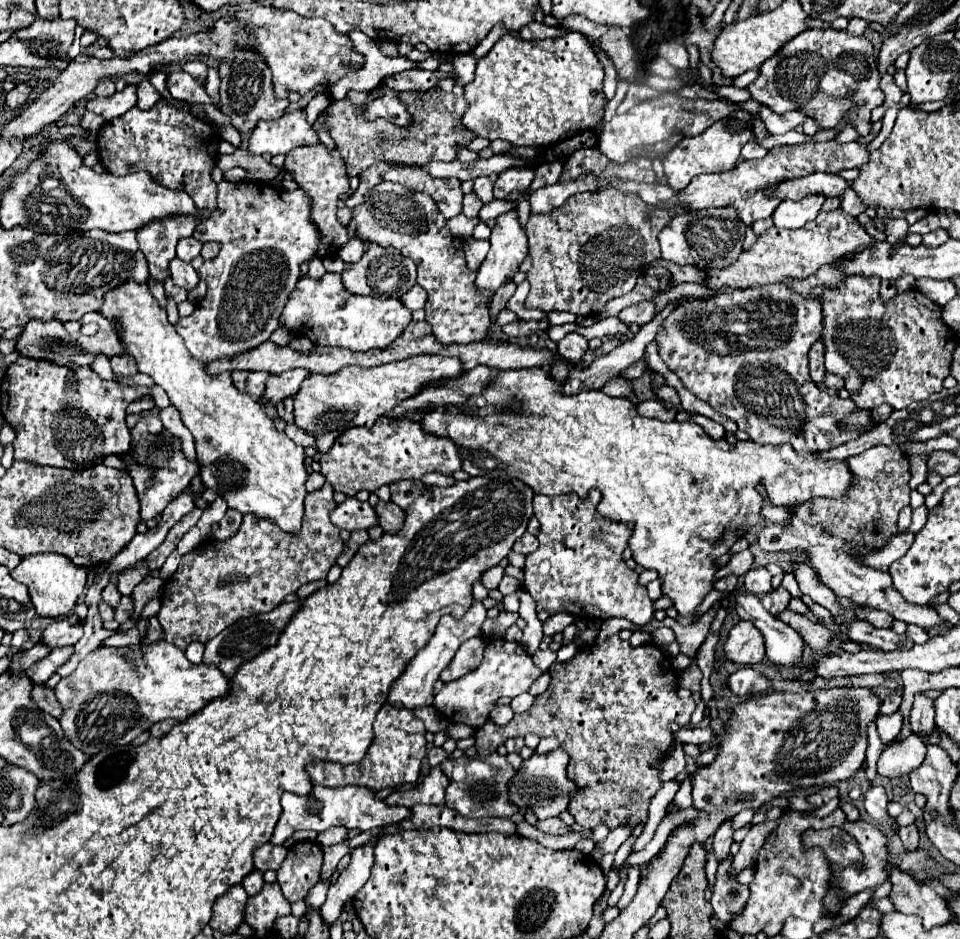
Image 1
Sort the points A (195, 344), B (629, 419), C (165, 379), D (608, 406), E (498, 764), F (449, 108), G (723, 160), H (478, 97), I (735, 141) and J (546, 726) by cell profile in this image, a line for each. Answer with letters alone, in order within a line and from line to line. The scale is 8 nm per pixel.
A
B D
C
E
F
G I
H
J

